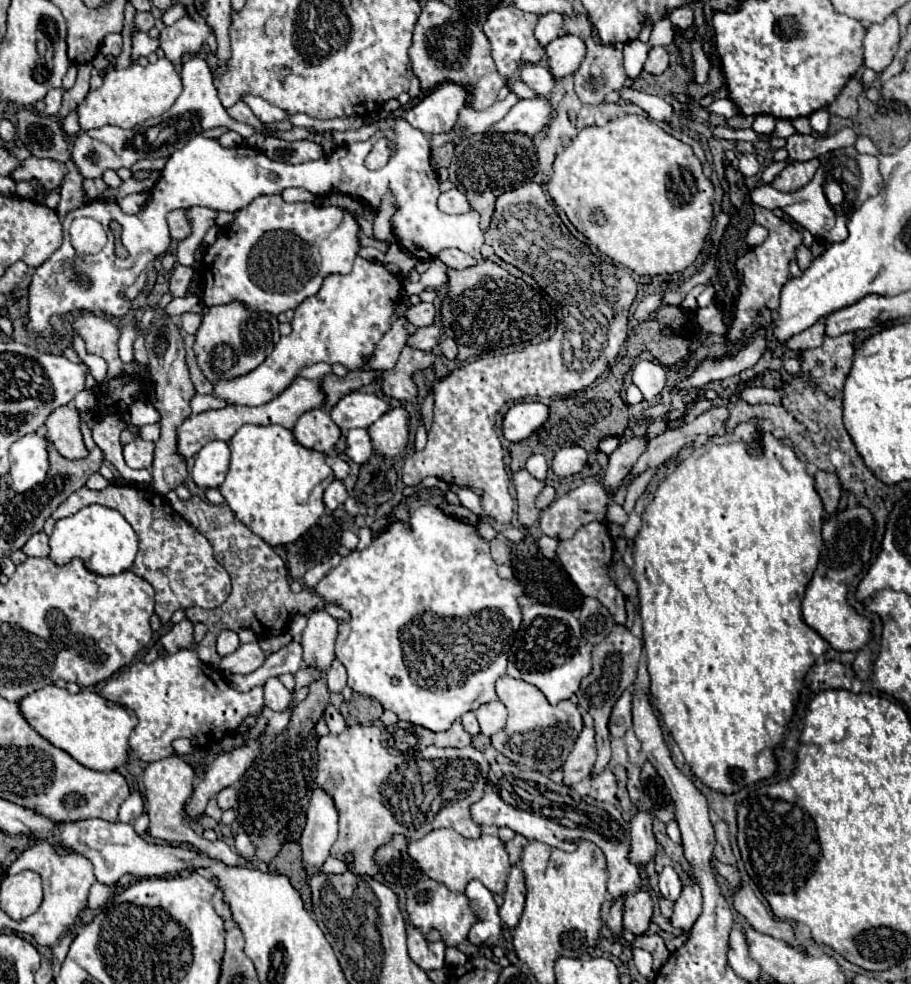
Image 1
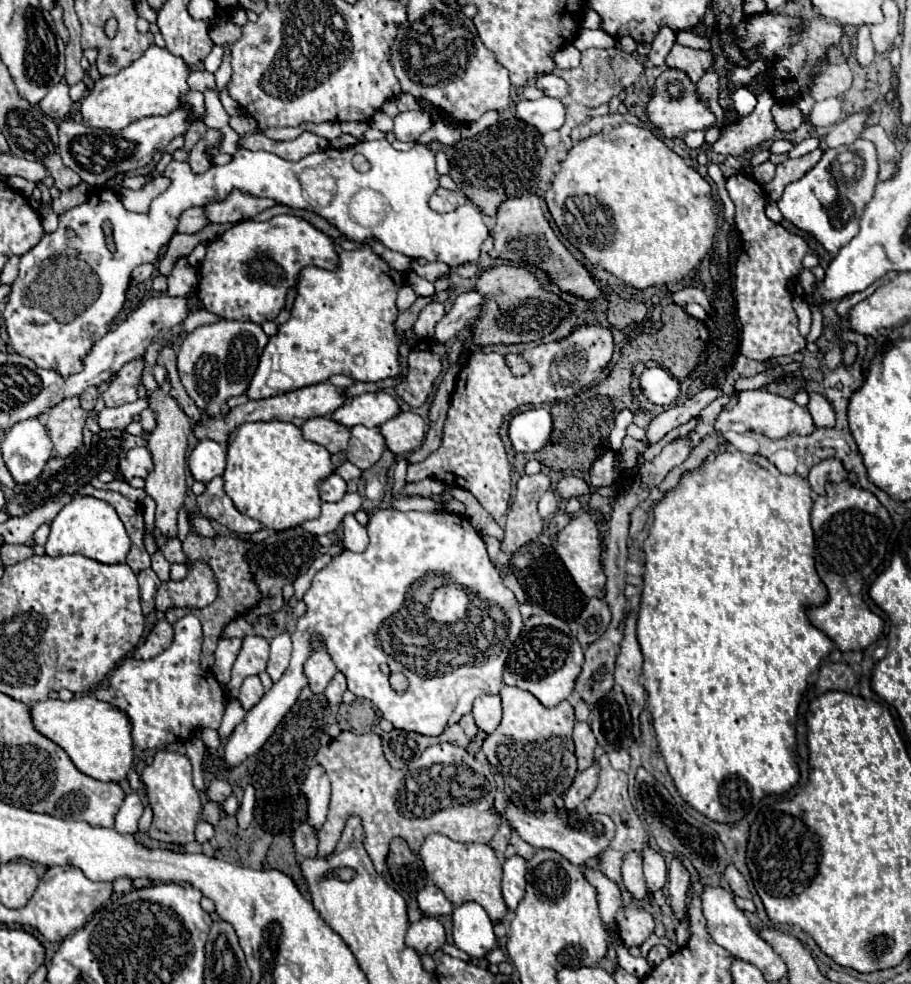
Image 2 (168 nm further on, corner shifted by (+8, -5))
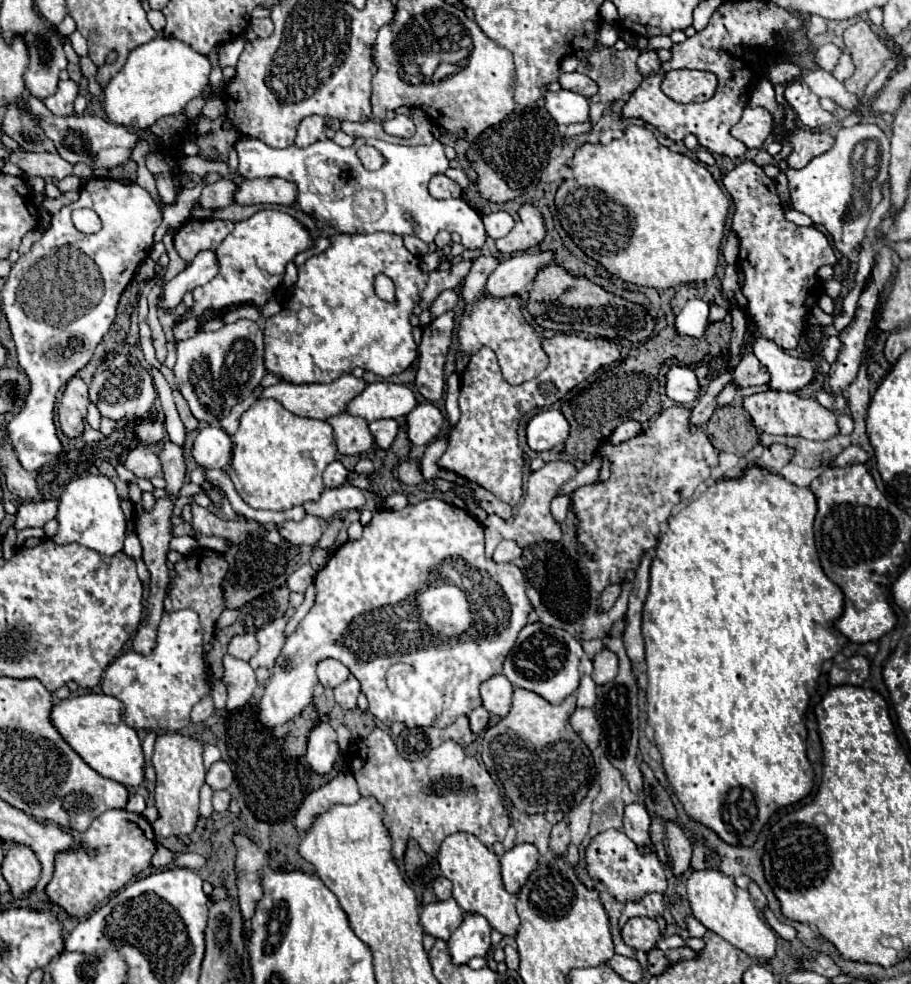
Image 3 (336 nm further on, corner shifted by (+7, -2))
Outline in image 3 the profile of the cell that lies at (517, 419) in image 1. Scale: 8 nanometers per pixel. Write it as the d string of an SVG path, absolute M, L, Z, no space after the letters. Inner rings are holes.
M547 408L535 414L525 428L527 444L535 452L543 452L543 450L551 450L553 446L561 446L567 434L569 434L569 422L555 408Z

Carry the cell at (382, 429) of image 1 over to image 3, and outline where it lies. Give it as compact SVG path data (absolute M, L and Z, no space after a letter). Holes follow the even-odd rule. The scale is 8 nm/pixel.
M425 402L425 404L415 406L415 408L407 414L407 418L405 418L409 442L411 442L413 446L429 444L429 442L431 442L433 438L437 438L437 434L441 432L443 422L445 422L443 414L441 414L439 408L435 408L431 402Z

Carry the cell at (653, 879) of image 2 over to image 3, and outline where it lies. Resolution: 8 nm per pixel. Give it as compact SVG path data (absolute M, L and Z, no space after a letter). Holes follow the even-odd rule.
M629 804L629 806L625 806L623 822L625 822L625 834L637 844L637 848L655 852L655 846L651 842L651 834L649 834L651 816L645 810L643 804Z

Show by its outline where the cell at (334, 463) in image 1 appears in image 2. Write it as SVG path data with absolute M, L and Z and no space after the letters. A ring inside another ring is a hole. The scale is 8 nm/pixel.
M346 461L346 463L342 463L342 465L336 469L336 473L338 473L344 481L350 481L350 479L358 479L358 477L362 475L362 469L358 469L358 467L352 465L350 461Z

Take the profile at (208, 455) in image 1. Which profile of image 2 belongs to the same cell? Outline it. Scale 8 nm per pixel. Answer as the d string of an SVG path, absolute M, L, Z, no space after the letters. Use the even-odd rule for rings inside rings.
M212 439L198 441L198 445L192 449L188 457L188 467L196 481L210 483L214 477L224 473L226 449Z

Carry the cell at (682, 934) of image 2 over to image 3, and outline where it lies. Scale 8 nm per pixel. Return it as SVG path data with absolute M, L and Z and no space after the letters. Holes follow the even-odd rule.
M689 914L689 916L685 918L685 924L687 924L687 932L689 932L689 936L701 938L701 936L707 932L707 928L705 928L693 914Z

